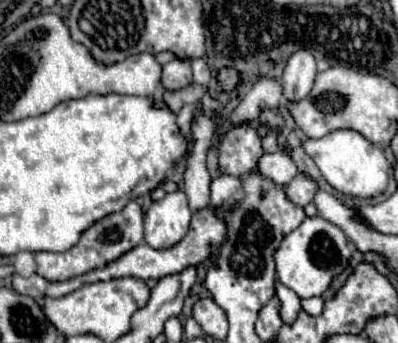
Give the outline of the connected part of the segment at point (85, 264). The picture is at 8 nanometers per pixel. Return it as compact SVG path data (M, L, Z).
M131 200L125 210L113 212L91 224L79 238L79 242L67 250L67 252L37 252L35 262L37 262L37 274L51 280L51 282L63 282L73 276L81 276L89 270L103 268L111 260L117 260L121 254L129 252L143 240L143 210L141 206Z

